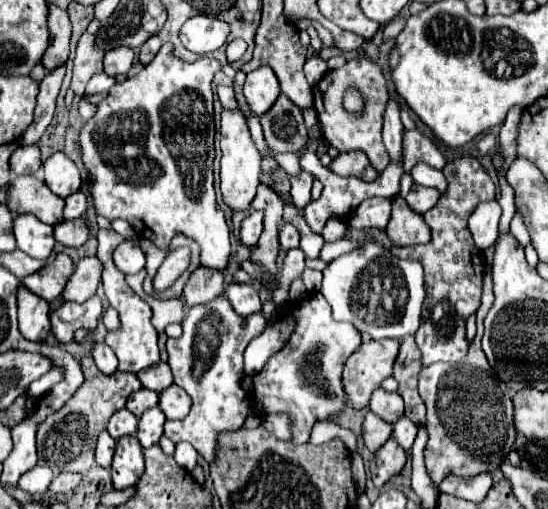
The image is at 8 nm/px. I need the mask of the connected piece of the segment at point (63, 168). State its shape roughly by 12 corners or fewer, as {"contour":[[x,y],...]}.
{"contour":[[64,153],[42,167],[46,185],[66,199],[82,187],[78,167]]}

